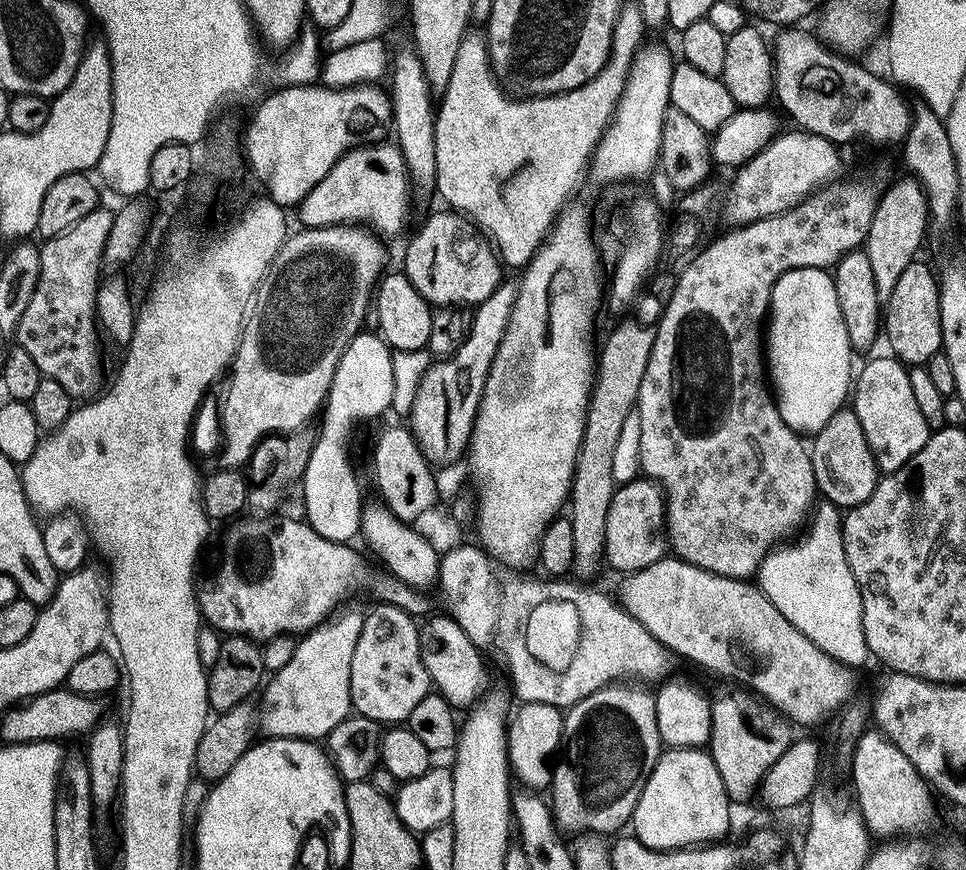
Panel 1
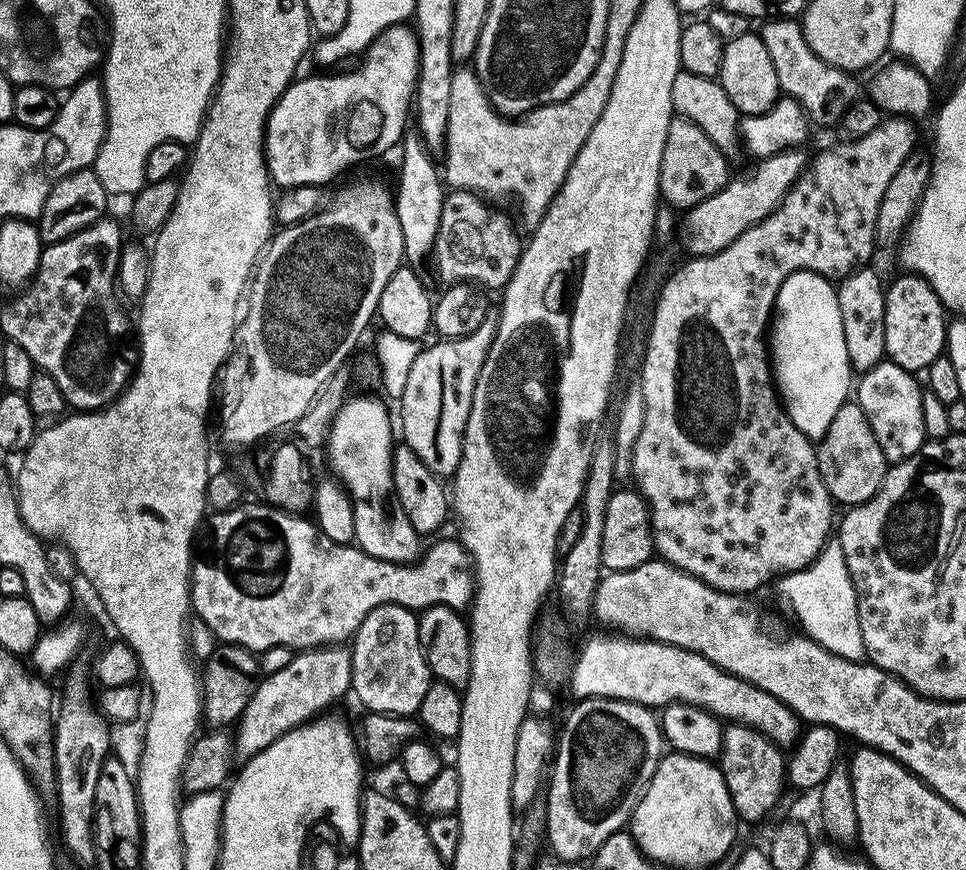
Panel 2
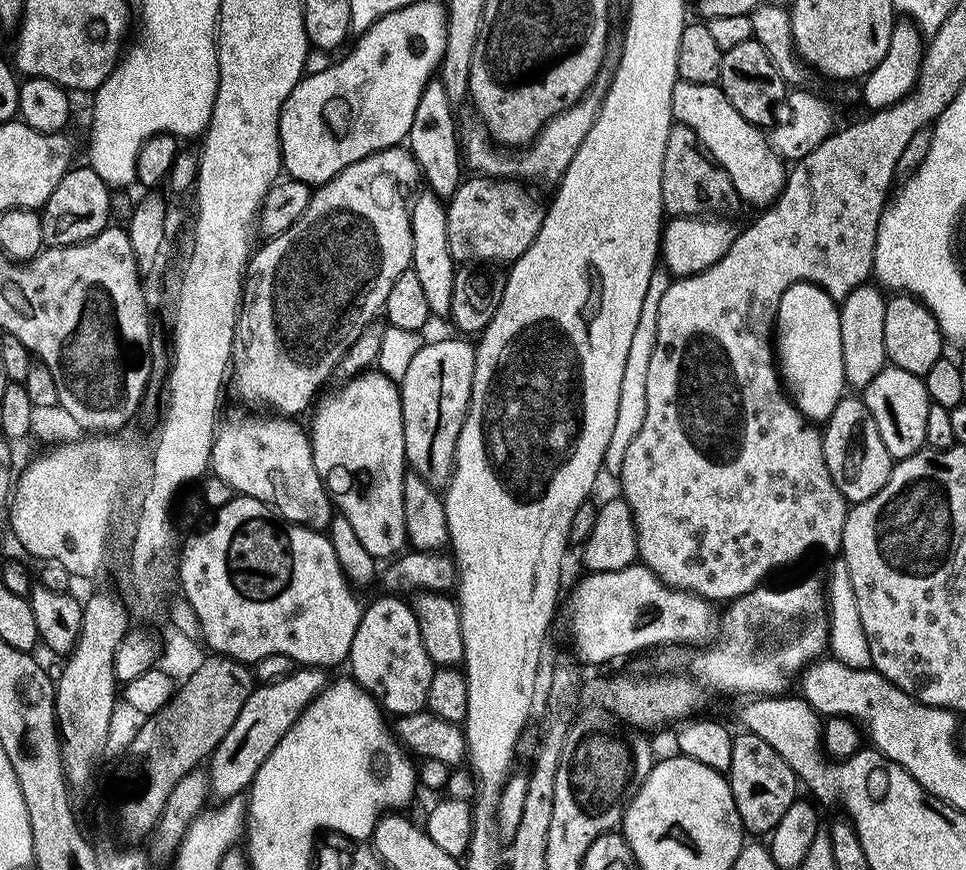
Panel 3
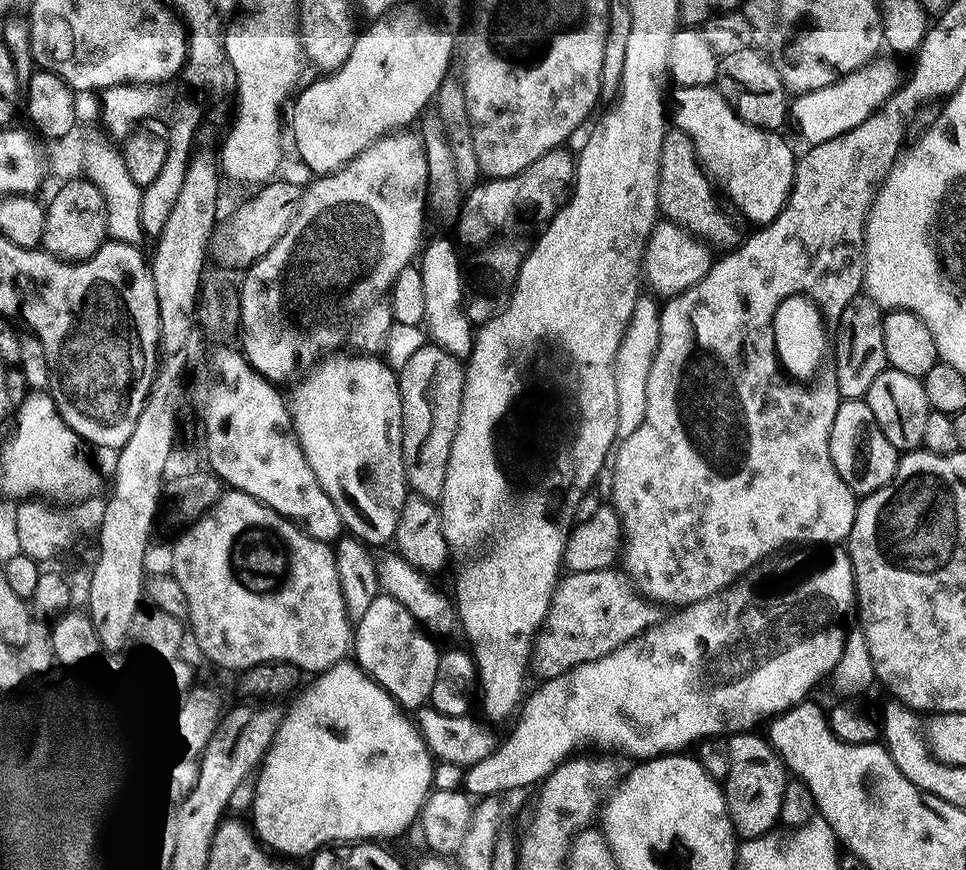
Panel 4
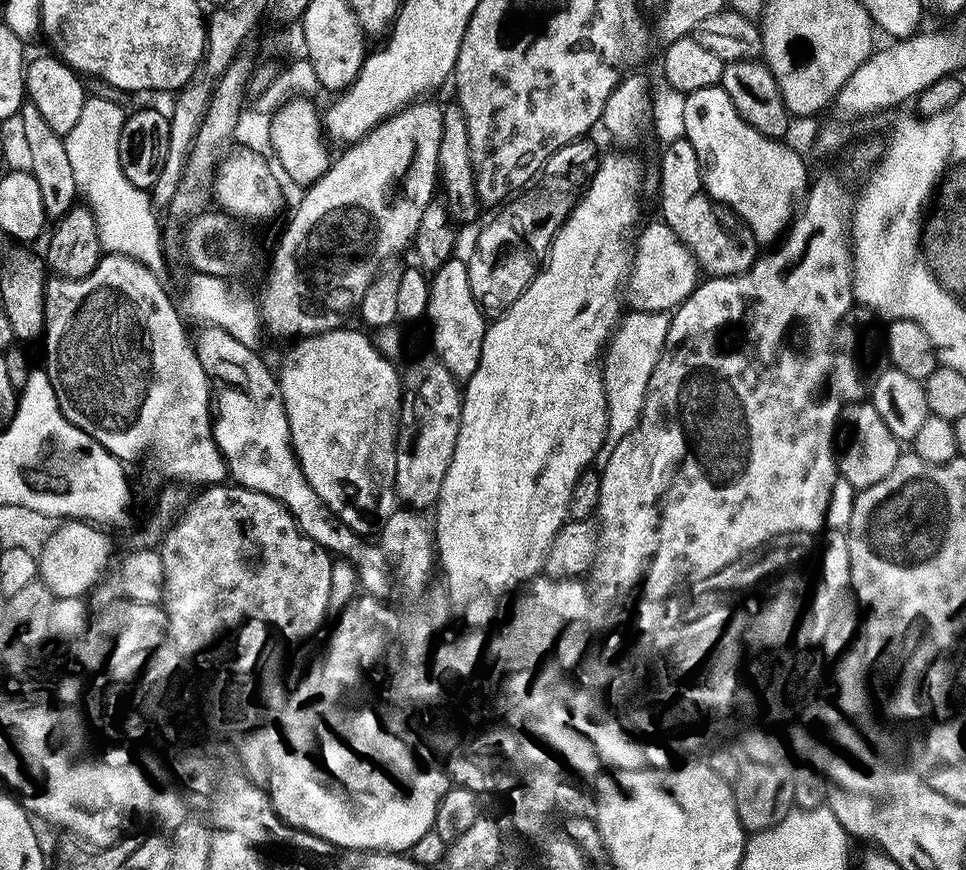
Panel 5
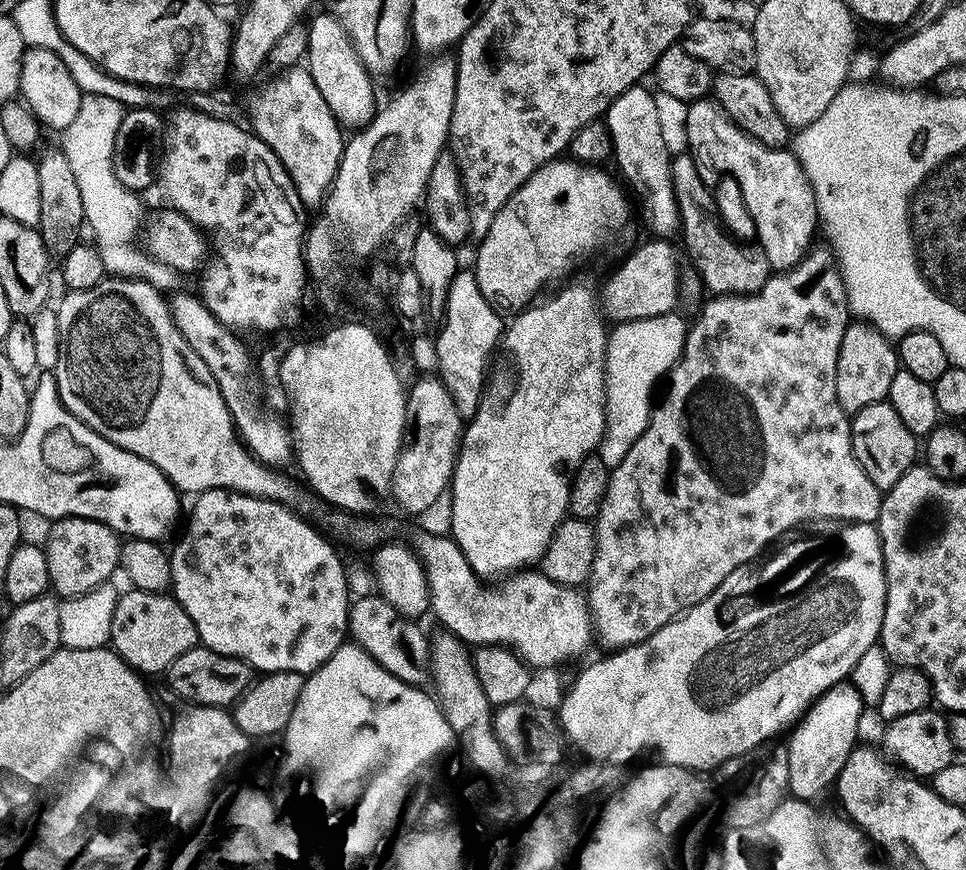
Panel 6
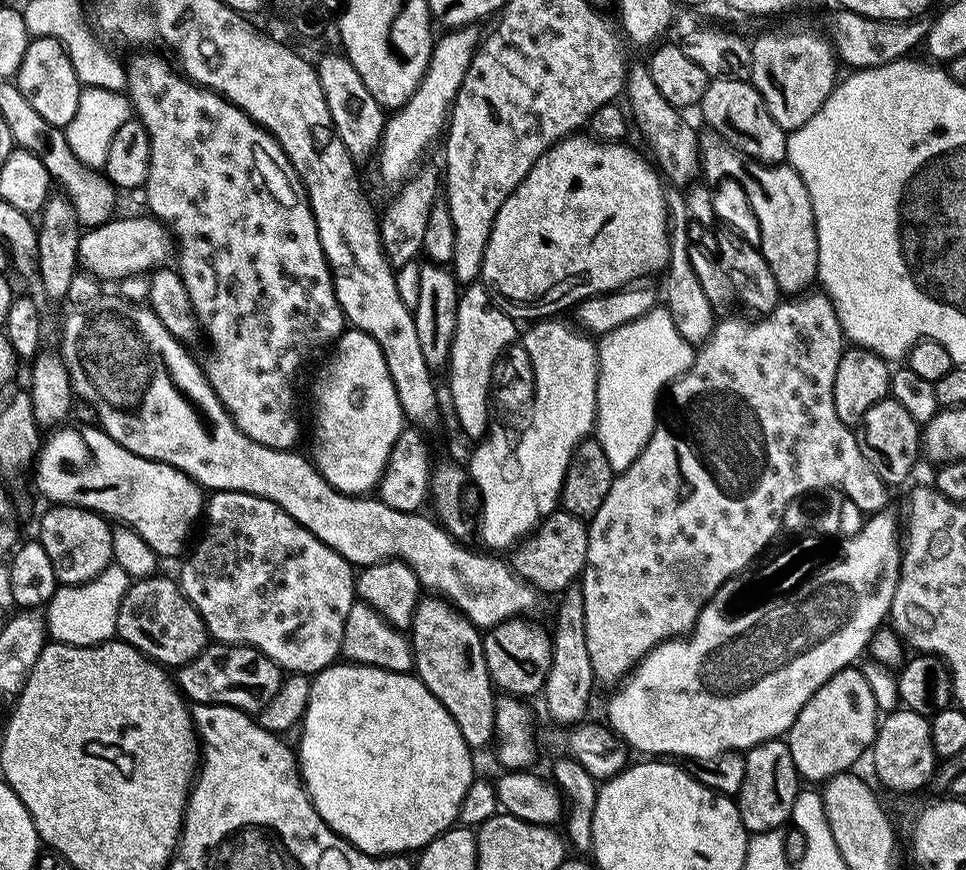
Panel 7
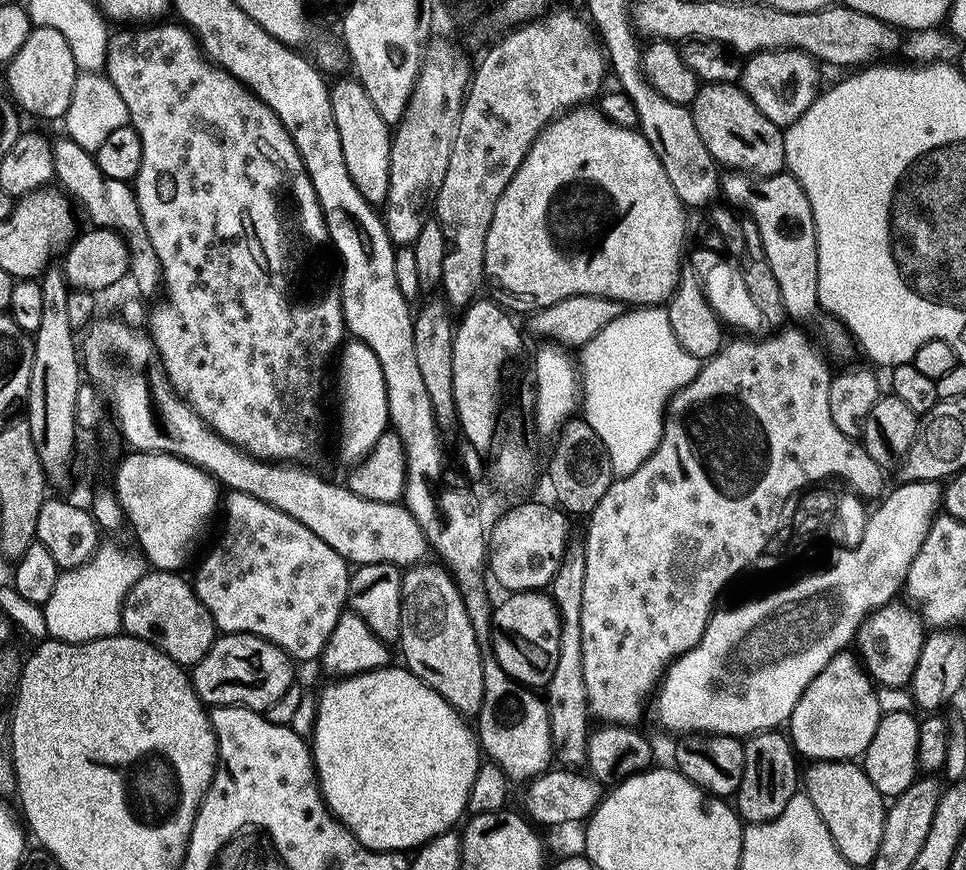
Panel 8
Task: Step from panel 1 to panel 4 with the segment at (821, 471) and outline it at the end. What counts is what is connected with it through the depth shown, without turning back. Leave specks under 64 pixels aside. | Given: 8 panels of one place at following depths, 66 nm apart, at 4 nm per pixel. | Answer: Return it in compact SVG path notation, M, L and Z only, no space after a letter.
M841 399L838 414L834 414L834 426L830 426L828 445L834 470L838 470L842 482L846 482L846 486L860 498L890 483L901 458L901 453L890 446L886 434L882 434L882 426L878 426L878 418L874 418L874 410L870 410L867 399Z

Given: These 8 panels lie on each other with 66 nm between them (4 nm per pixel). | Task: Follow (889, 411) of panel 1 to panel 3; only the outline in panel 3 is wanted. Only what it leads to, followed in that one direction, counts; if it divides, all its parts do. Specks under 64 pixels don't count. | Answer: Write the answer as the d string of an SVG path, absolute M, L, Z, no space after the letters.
M885 366L862 390L862 399L870 410L886 450L890 450L893 461L904 460L925 447L926 414L928 413L928 391L921 377L910 374L901 368Z

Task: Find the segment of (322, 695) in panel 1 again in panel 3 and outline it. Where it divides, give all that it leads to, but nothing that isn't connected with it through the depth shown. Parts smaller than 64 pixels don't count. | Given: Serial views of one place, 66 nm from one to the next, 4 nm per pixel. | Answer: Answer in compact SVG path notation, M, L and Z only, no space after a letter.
M300 666L286 678L275 680L273 684L253 687L246 706L238 713L238 718L226 730L226 738L218 742L206 764L210 792L217 801L228 800L232 795L245 791L258 774L262 762L270 758L274 746L282 742L286 730L294 726L296 719L310 706L310 702L326 687L325 673L311 666Z

